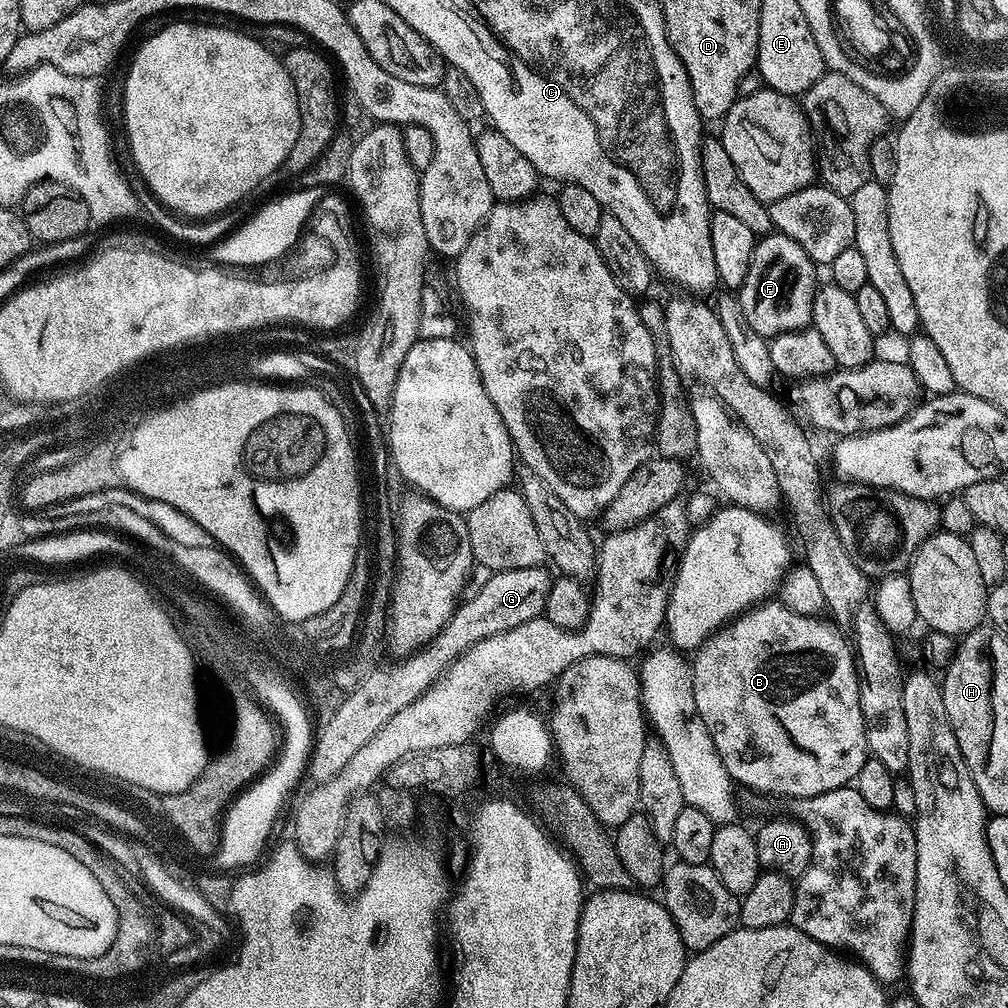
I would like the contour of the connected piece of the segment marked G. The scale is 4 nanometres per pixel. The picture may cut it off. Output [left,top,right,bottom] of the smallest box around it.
[310,567,554,778]

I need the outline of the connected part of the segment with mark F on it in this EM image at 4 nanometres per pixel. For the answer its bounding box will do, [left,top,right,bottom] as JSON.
[738,234,818,338]

